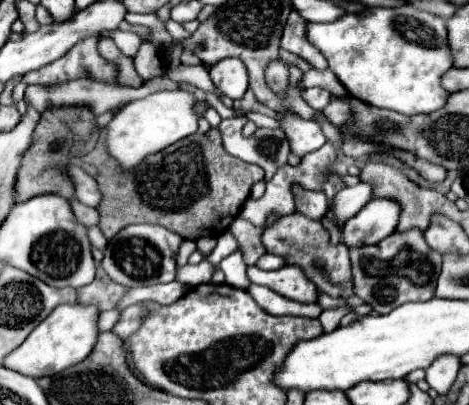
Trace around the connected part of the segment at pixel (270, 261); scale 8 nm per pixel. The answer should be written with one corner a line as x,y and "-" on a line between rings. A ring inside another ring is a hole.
266,252
258,262
256,262
256,266
260,268
260,270
278,270
278,268
282,268
286,264
286,260
282,260
282,256
274,256
274,254
270,254
270,252

